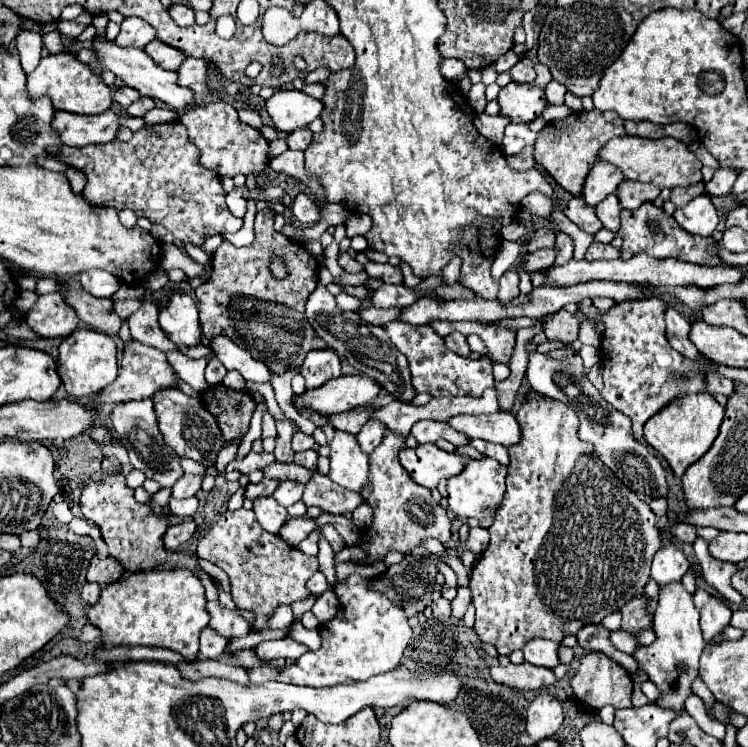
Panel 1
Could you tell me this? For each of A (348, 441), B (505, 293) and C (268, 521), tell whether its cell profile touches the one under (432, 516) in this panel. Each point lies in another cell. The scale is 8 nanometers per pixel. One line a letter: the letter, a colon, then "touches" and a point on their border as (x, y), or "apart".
A: touches (368, 473)
B: apart
C: apart

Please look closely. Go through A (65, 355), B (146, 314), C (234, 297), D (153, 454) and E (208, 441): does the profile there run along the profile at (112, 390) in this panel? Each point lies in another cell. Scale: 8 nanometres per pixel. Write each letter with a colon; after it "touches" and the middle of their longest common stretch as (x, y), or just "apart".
A: touches (110, 382)
B: touches (149, 345)
C: apart
D: touches (133, 399)
E: touches (163, 388)

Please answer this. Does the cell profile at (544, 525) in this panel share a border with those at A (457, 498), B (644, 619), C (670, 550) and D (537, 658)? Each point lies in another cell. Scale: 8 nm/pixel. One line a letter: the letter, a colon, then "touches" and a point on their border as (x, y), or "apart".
A: touches (501, 499)
B: touches (629, 599)
C: touches (653, 557)
D: touches (541, 638)

